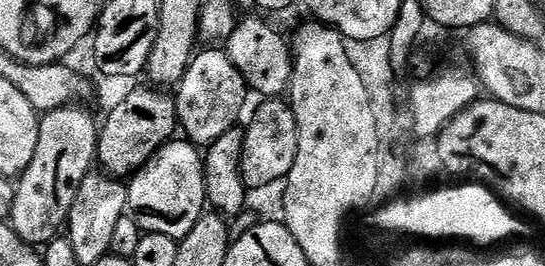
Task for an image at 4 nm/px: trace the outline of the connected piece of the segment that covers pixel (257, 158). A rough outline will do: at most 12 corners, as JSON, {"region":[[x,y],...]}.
{"region":[[283,99],[258,102],[243,129],[248,190],[287,178],[297,119]]}

